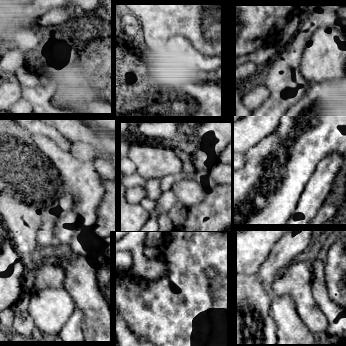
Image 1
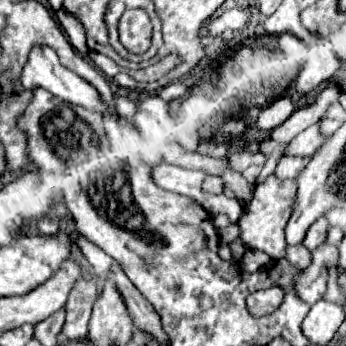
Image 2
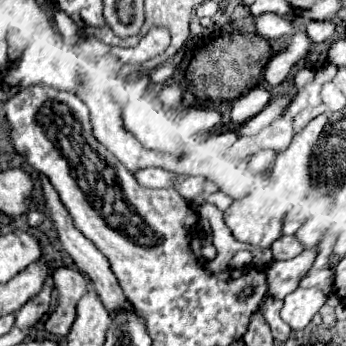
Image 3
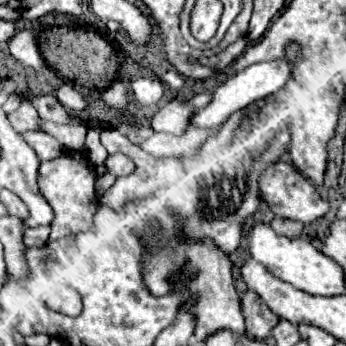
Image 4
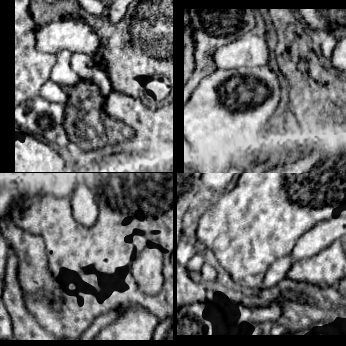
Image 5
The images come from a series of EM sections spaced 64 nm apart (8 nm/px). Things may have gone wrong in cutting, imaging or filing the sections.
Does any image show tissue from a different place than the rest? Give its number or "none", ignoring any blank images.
5

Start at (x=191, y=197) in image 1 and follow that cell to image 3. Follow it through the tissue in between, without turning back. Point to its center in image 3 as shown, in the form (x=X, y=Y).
(x=193, y=186)

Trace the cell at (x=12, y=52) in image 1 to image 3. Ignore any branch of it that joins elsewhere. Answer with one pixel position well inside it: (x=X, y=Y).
(x=344, y=53)

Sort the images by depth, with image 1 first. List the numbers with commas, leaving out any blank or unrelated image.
1, 3, 2, 4

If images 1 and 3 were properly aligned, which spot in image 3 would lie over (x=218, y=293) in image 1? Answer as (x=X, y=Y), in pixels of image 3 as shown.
(x=144, y=299)

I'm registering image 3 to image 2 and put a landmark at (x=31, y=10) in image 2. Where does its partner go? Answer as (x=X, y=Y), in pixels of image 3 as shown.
(x=20, y=6)

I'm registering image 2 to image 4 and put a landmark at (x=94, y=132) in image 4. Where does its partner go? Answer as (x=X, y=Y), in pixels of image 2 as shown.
(x=254, y=149)

